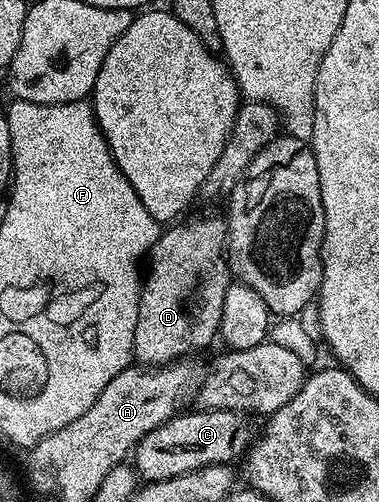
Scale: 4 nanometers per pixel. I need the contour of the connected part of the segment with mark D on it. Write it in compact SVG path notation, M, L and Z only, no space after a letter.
M224 217L221 218L193 218L190 222L186 220L178 221L176 224L170 225L157 238L157 242L153 249L149 251L148 261L153 261L149 266L149 274L144 275L143 285L141 287L141 299L139 300L139 320L135 324L135 344L133 345L134 359L142 367L156 368L159 366L167 366L175 362L188 359L193 356L196 350L205 350L212 344L213 338L218 337L221 329L221 317L223 316L223 300L227 297L227 292L231 285L231 271L229 268L229 259L227 257L227 239L229 236L229 223Z

